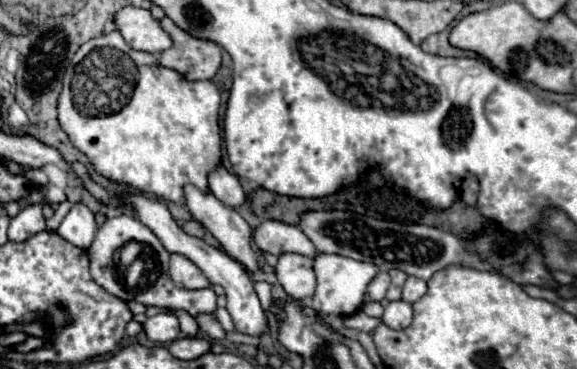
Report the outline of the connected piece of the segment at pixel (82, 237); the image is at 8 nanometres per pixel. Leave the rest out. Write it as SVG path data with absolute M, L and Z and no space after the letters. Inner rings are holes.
M73 204L69 214L63 218L61 226L57 228L57 234L79 246L79 248L89 248L93 238L95 238L95 216L85 204Z

